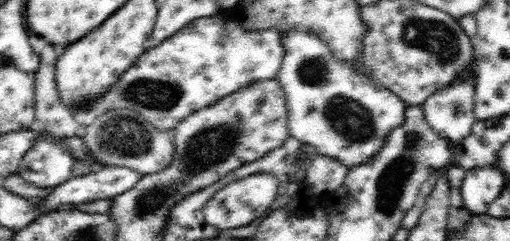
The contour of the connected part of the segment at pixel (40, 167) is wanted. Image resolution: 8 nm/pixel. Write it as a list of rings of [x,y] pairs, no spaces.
[[[45,129],[34,137],[19,164],[20,176],[37,187],[55,188],[73,177],[77,158],[71,150]]]

